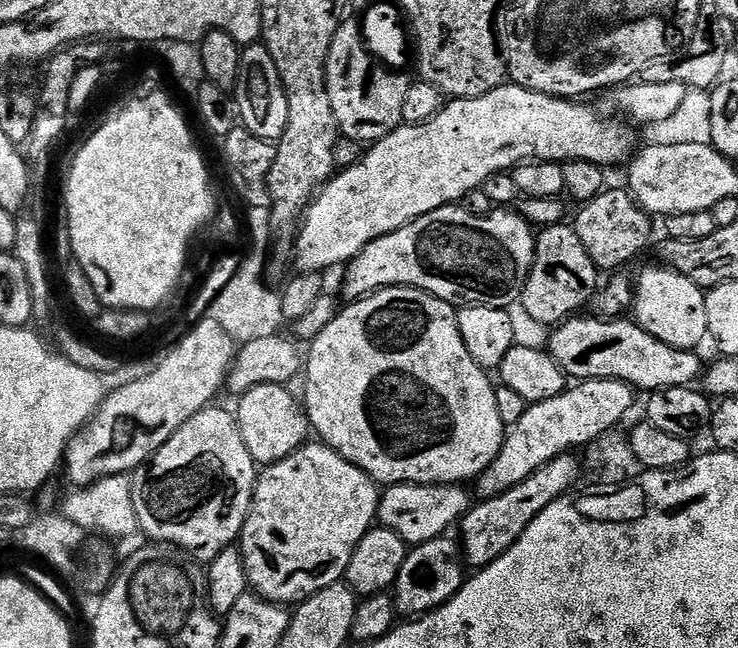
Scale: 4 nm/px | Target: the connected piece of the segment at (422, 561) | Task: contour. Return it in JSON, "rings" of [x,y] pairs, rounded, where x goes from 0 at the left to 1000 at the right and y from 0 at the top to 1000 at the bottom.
{"rings":[[[600,827],[583,836],[562,841],[545,870],[539,892],[531,906],[531,921],[535,941],[545,954],[568,954],[604,932],[617,920],[629,897],[629,873],[623,856],[622,841],[608,829]]]}

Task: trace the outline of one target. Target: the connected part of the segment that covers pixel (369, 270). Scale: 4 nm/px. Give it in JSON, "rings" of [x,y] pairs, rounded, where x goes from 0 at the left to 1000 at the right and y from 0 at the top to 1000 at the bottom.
{"rings":[[[622,318],[595,321],[565,340],[554,340],[550,349],[518,367],[507,367],[501,380],[473,401],[465,415],[465,461],[472,466],[495,463],[520,444],[569,444],[614,472],[688,478],[698,463],[701,468],[710,455],[726,390],[726,366],[721,347],[714,346],[698,324],[669,324],[663,333],[644,333],[631,330],[631,324]]]}

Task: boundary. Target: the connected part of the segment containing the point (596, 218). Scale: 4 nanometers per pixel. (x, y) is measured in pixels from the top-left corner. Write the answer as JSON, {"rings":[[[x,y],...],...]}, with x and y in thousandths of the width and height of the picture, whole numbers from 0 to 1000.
{"rings":[[[844,289],[829,290],[816,295],[810,299],[810,306],[805,306],[799,313],[790,316],[785,323],[780,340],[778,338],[778,350],[783,367],[789,367],[789,380],[794,380],[794,392],[799,392],[799,398],[808,407],[809,415],[835,414],[829,417],[840,417],[844,407],[851,407],[878,375],[883,370],[883,346],[879,329],[863,315],[855,296]]]}

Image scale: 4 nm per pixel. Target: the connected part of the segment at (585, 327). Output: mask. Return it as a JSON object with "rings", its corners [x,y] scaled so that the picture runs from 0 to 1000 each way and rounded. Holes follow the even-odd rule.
{"rings":[[[771,491],[752,508],[741,542],[766,582],[787,586],[841,586],[863,602],[882,608],[893,599],[931,599],[951,580],[951,562],[938,540],[919,540],[892,528],[877,509],[851,491],[786,494]],[[776,580],[776,582],[775,582]],[[943,586],[943,588],[942,588]]]}

